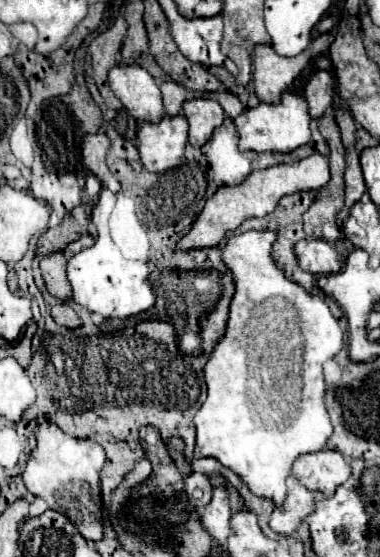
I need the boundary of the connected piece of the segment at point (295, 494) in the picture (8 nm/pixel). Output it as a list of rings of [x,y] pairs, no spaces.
[[[289,476],[287,478],[287,500],[283,506],[275,508],[271,514],[269,526],[285,536],[295,534],[297,526],[313,512],[313,494],[299,484],[297,478]]]

